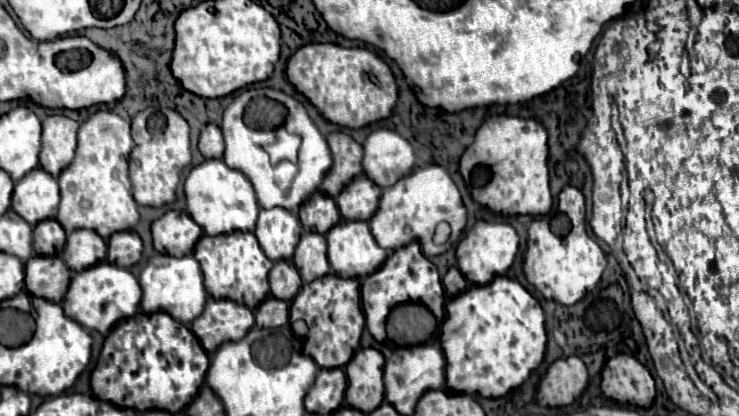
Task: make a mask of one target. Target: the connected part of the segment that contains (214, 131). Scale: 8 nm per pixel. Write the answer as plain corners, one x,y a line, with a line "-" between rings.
208,123
202,129
198,149
206,159
222,159
222,155
224,155
224,137
222,137
222,131
220,131
218,125

